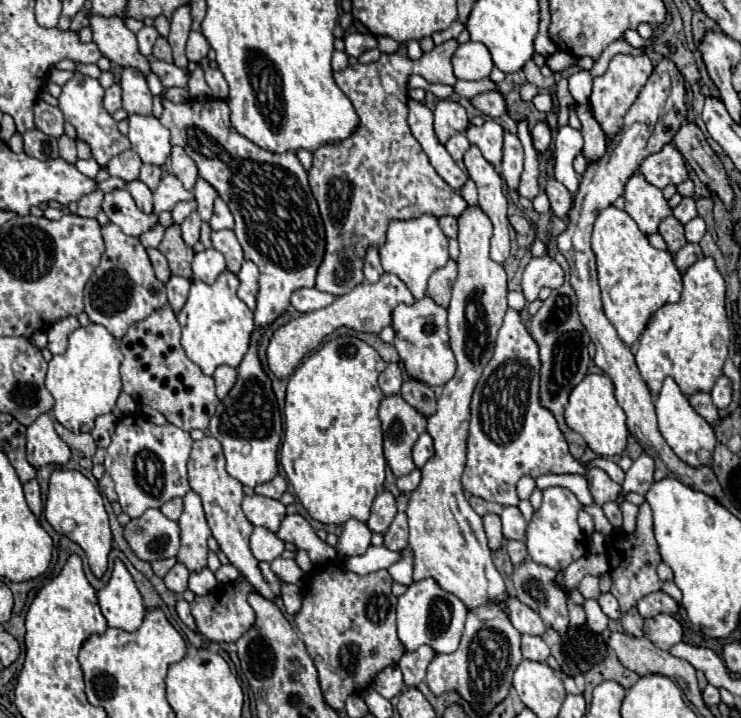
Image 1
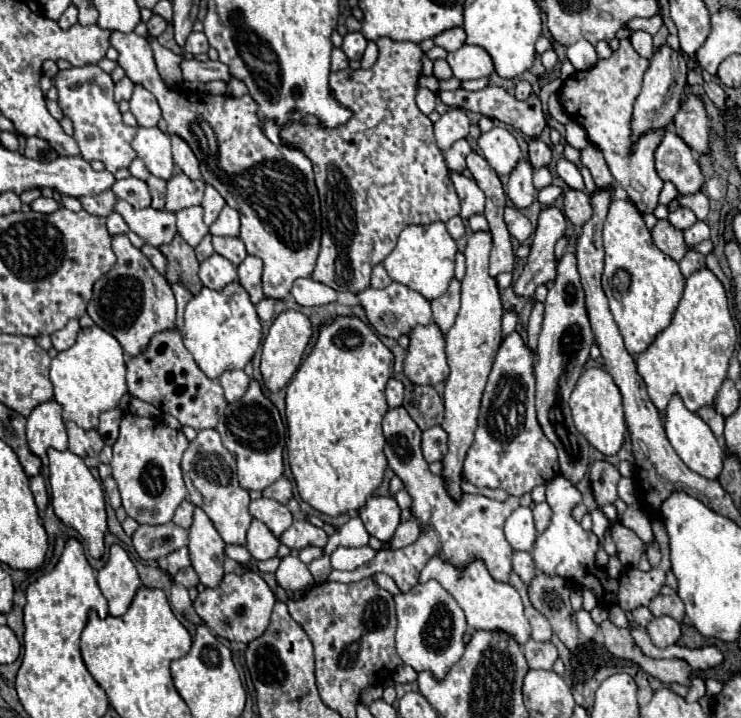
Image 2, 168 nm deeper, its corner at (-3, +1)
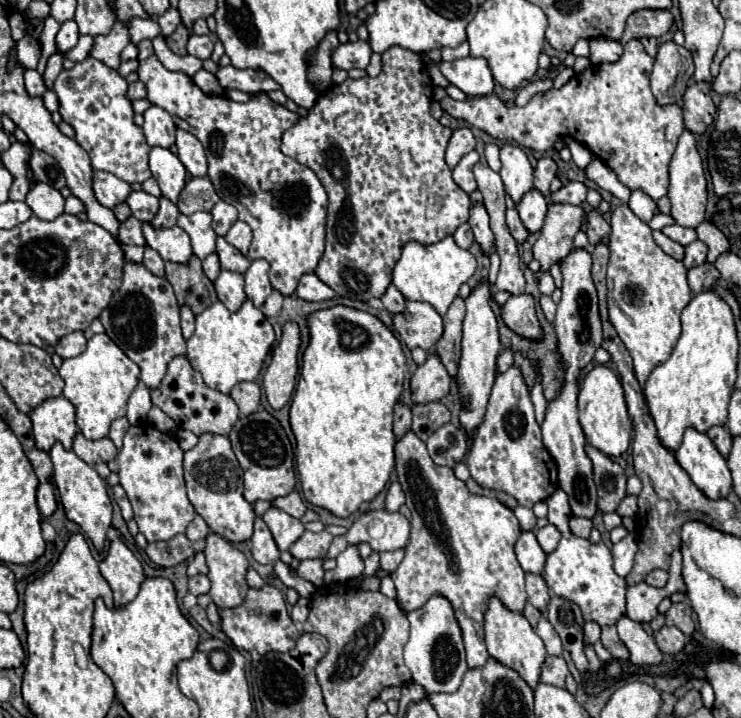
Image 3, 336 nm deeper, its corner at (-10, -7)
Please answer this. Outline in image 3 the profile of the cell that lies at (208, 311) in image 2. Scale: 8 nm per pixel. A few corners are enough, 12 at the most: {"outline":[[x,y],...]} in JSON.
{"outline":[[250,300],[196,316],[186,358],[230,394],[258,378],[274,328]]}

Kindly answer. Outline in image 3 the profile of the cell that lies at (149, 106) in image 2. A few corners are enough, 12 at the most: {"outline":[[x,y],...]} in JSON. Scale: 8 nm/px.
{"outline":[[158,106],[144,112],[150,146],[170,148],[176,140],[172,116]]}

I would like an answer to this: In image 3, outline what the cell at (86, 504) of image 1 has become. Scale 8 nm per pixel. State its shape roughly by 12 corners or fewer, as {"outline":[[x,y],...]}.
{"outline":[[50,450],[66,516],[102,552],[112,502],[98,472]]}

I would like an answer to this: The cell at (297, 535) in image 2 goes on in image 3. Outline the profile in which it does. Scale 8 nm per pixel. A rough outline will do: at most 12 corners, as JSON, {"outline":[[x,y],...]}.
{"outline":[[326,530],[304,532],[290,548],[296,560],[324,558],[332,542]]}

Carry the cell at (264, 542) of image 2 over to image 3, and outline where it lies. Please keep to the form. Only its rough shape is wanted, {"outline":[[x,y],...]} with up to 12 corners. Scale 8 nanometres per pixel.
{"outline":[[262,518],[254,520],[252,556],[274,564],[280,550]]}

